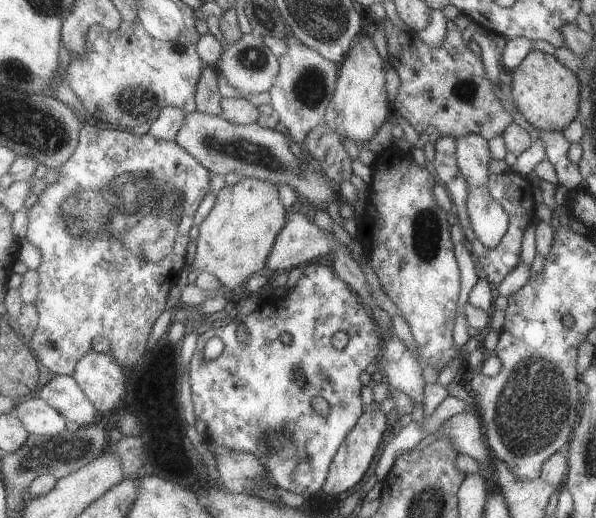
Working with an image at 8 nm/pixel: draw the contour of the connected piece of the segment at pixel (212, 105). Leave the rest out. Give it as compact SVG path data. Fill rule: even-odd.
M203 65L196 80L194 103L196 110L208 115L221 114L221 97L217 91L217 75L212 65Z

